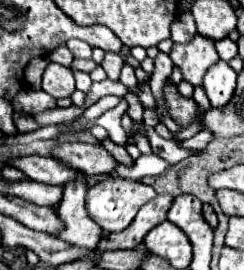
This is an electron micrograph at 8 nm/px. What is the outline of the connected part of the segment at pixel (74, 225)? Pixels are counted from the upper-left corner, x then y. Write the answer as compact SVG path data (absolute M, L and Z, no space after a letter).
M78 177L64 187L64 197L58 207L58 213L64 221L64 231L58 235L70 245L80 245L86 249L94 249L100 241L100 227L88 217L84 197L88 191L88 179Z

